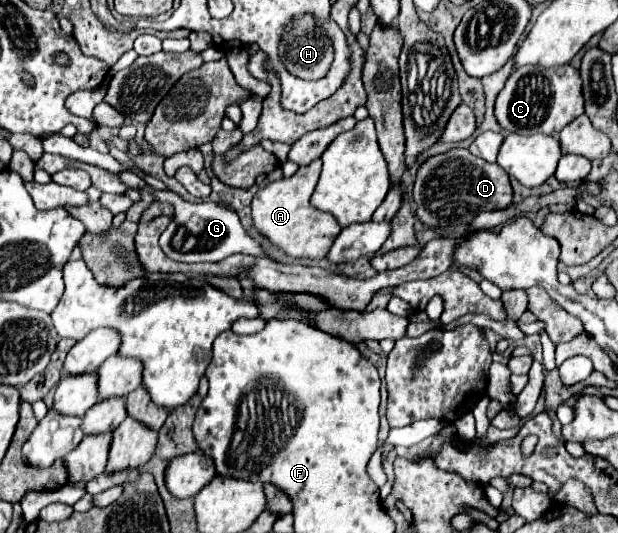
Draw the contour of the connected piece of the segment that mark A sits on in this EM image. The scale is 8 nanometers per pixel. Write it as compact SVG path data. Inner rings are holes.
M321 159L309 166L301 166L291 178L283 178L261 188L253 198L253 222L255 228L281 248L291 258L325 258L333 240L339 236L341 226L335 216L311 208L311 194L321 174Z

